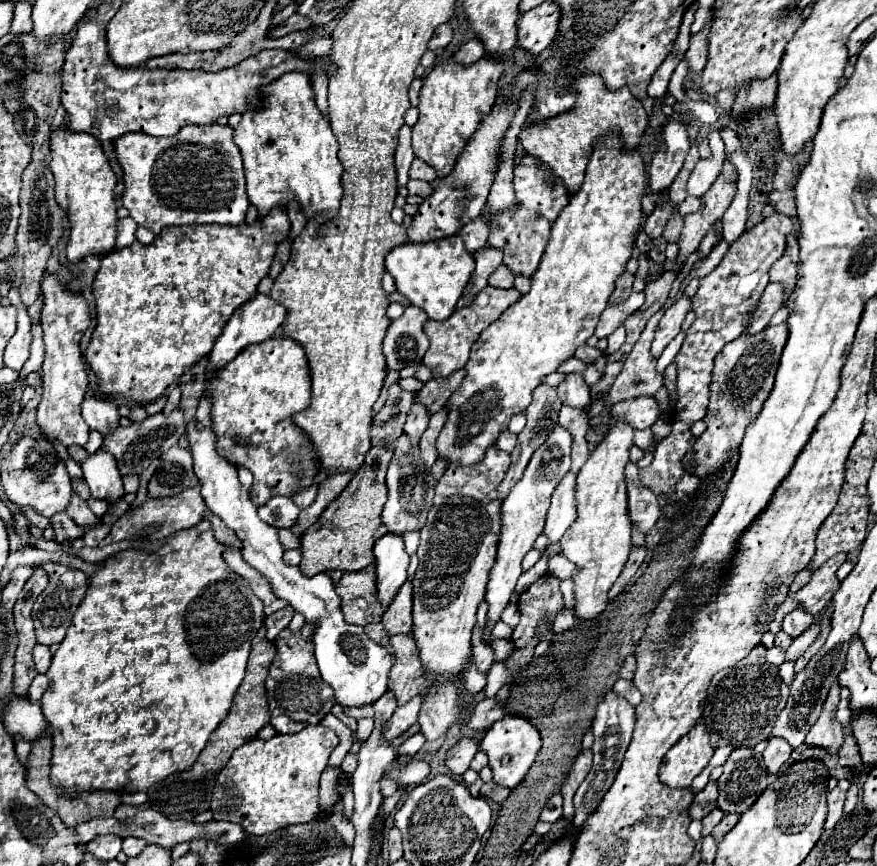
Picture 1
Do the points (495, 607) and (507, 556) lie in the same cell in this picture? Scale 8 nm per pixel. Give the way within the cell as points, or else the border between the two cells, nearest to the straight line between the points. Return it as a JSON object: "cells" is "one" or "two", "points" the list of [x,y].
{"cells":"one","points":[[499,581]]}

